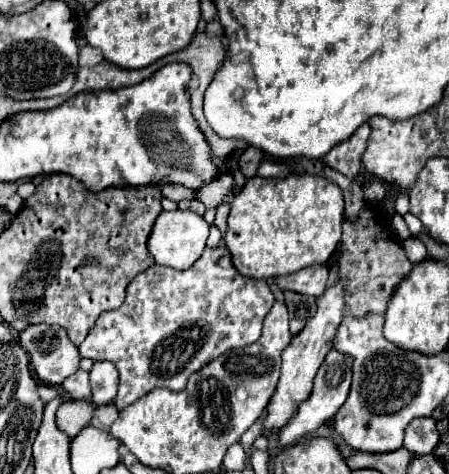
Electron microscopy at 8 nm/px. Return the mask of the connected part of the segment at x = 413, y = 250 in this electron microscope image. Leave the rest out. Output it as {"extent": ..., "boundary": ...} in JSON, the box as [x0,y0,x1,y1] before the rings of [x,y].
{"extent":[401,237,427,265],"boundary":[[[411,237],[411,239],[407,239],[407,241],[401,241],[401,243],[403,243],[403,247],[405,247],[405,253],[407,253],[407,257],[413,261],[413,265],[421,263],[421,261],[427,257],[425,245],[423,245],[419,239]]]}

